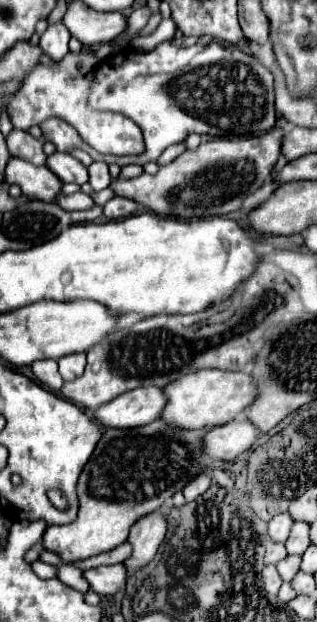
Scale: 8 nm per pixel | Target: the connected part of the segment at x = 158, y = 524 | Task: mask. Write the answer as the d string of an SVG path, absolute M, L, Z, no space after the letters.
M159 510L140 518L133 524L127 539L133 547L133 553L129 561L123 563L129 575L137 573L139 569L151 563L161 541L165 539L165 531L167 531L167 520Z

